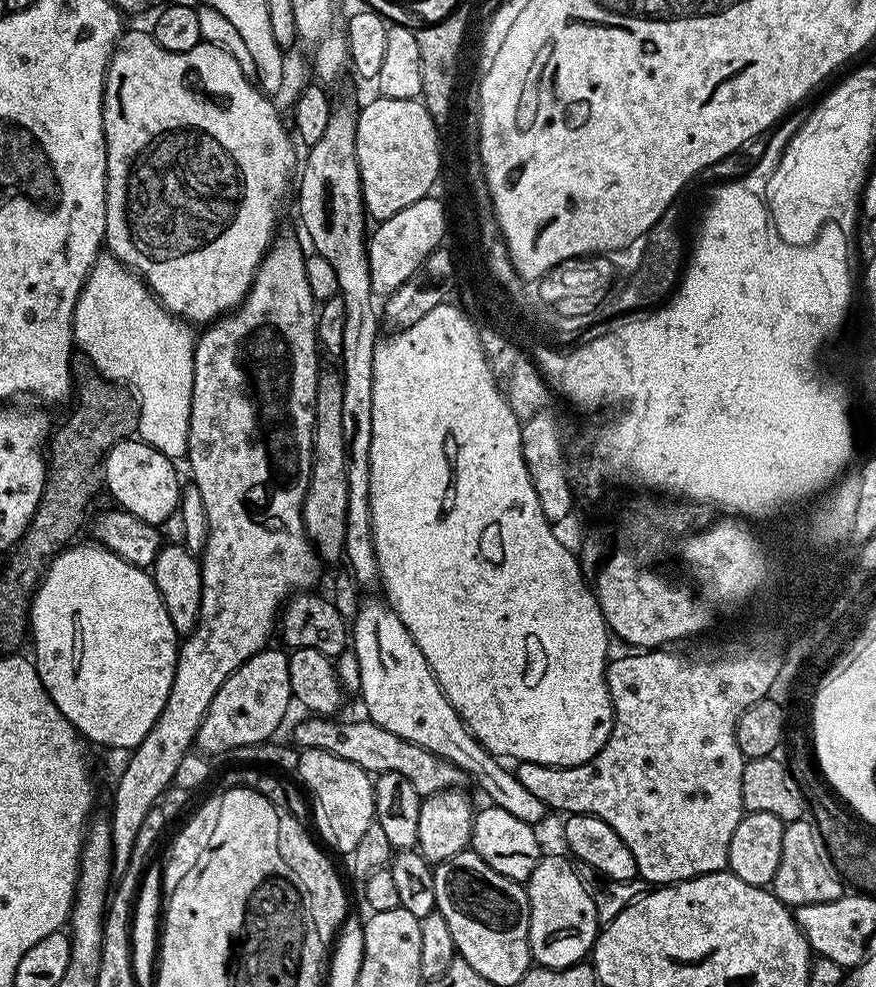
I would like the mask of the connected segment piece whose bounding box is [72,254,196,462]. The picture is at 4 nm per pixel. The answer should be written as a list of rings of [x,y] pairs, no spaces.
[[[101,254],[88,271],[84,289],[74,306],[72,338],[75,347],[88,355],[105,378],[134,390],[140,405],[139,439],[173,462],[179,461],[179,456],[180,459],[187,457],[196,349],[193,329],[179,316],[167,312],[148,285],[121,260],[111,254]]]

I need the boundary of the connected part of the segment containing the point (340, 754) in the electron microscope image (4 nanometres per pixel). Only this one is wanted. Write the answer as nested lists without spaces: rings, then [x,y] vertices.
[[[315,714],[305,715],[305,720],[300,720],[292,728],[291,743],[296,748],[303,750],[313,748],[314,750],[326,750],[338,758],[346,758],[346,762],[354,762],[362,771],[369,774],[379,774],[381,772],[397,772],[402,774],[402,778],[410,778],[410,786],[418,790],[421,798],[441,792],[447,788],[460,788],[466,775],[458,766],[452,765],[446,758],[435,756],[430,750],[422,750],[422,746],[414,746],[414,742],[406,742],[406,738],[398,738],[398,734],[390,734],[390,730],[382,730],[374,721],[367,718],[361,720],[340,720],[341,718],[329,718]]]

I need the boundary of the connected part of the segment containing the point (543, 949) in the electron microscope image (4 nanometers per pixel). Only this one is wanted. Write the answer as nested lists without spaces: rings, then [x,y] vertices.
[[[541,855],[534,874],[526,882],[530,906],[528,941],[532,959],[541,968],[569,968],[581,963],[591,953],[598,935],[592,896],[582,882],[577,865],[564,856]]]

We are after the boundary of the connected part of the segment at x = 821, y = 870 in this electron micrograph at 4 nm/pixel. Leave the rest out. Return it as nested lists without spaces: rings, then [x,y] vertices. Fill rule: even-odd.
[[[805,818],[785,824],[782,834],[782,858],[778,860],[778,870],[770,888],[780,901],[789,906],[834,902],[839,896],[845,895],[845,881],[834,866],[826,850],[826,842],[811,819]]]

